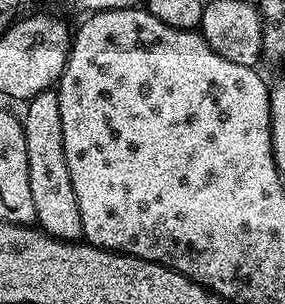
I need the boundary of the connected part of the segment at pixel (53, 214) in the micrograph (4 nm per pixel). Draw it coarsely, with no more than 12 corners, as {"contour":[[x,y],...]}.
{"contour":[[56,91],[24,105],[36,227],[82,239]]}

